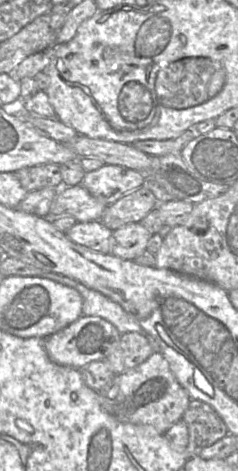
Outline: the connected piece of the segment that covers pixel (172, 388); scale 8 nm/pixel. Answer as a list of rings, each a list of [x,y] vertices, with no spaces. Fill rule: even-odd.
[[[153,353],[146,361],[114,379],[98,391],[102,408],[122,423],[150,426],[164,434],[182,419],[191,398],[173,375],[161,353]]]

